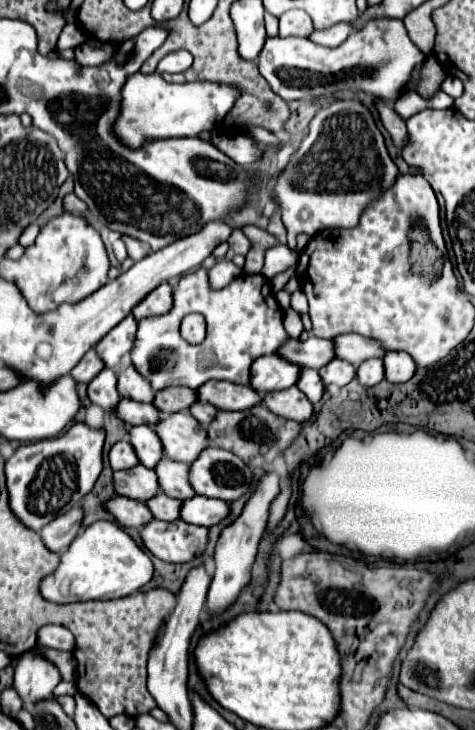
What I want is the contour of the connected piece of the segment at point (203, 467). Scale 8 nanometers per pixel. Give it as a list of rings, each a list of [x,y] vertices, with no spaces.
[[[208,447],[190,465],[192,489],[198,495],[222,499],[226,503],[244,497],[252,481],[254,471],[244,465],[240,457],[218,447]]]

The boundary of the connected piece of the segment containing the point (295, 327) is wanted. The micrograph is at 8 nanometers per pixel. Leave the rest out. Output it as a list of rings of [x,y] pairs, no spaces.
[[[294,309],[284,311],[284,329],[288,331],[290,337],[298,339],[302,335],[302,321],[300,321],[300,315]]]

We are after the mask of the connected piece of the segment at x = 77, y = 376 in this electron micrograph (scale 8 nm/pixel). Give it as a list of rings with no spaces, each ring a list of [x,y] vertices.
[[[90,349],[90,351],[80,359],[80,363],[70,371],[70,375],[74,377],[76,383],[90,383],[102,369],[104,369],[102,359],[96,355],[94,349]]]

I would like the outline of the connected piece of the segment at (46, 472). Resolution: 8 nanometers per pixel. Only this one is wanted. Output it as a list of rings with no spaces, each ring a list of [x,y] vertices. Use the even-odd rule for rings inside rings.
[[[76,423],[64,435],[26,443],[6,461],[10,509],[30,529],[40,531],[54,517],[68,513],[94,487],[102,471],[104,433]]]

